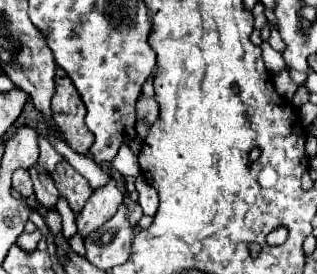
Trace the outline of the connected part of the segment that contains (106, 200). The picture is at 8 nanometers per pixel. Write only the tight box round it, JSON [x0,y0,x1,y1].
[77,181,123,239]

